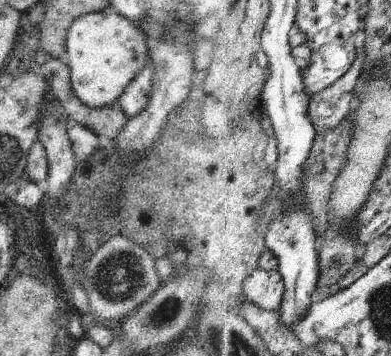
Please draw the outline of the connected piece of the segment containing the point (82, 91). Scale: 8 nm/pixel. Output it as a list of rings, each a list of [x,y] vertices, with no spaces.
[[[108,7],[98,13],[82,16],[70,29],[67,35],[68,67],[70,70],[71,88],[74,95],[90,109],[116,106],[132,80],[147,66],[150,59],[147,38],[144,29],[132,23],[123,15]]]

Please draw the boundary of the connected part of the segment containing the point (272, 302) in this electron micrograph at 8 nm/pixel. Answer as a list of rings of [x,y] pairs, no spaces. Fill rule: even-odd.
[[[258,269],[246,282],[233,291],[239,300],[250,300],[266,310],[280,311],[286,294],[284,275],[279,271]]]

